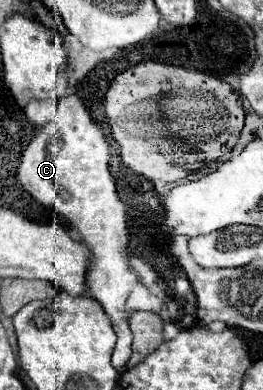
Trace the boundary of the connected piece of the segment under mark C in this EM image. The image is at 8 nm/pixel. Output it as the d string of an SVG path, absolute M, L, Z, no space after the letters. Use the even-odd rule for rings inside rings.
M76 93L58 101L54 123L42 127L42 131L26 147L22 163L18 167L18 181L36 201L66 217L80 233L80 241L92 249L94 257L86 277L88 295L92 295L104 307L106 315L112 321L112 329L118 335L112 365L118 373L124 373L126 361L132 353L132 331L128 327L130 313L162 309L164 301L150 295L150 291L136 279L136 275L128 267L126 207L118 199L116 185L108 171L110 145L106 143L102 129L92 121L82 99Z

